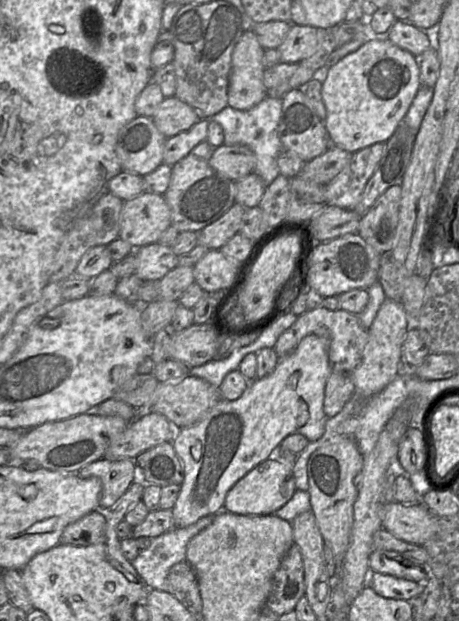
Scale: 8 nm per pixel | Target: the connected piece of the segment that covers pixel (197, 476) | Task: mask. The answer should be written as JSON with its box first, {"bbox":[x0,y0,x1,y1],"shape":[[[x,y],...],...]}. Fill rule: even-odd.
{"bbox":[171,335,332,528],"shape":[[[307,335],[290,354],[279,357],[277,366],[270,375],[249,381],[248,388],[237,400],[221,398],[201,420],[189,427],[176,429],[171,442],[182,462],[184,479],[172,508],[173,528],[187,527],[207,515],[222,511],[226,495],[232,486],[258,464],[274,456],[276,449],[288,435],[302,434],[311,442],[322,437],[328,419],[323,405],[325,385],[332,373],[329,347],[329,338]]]}

